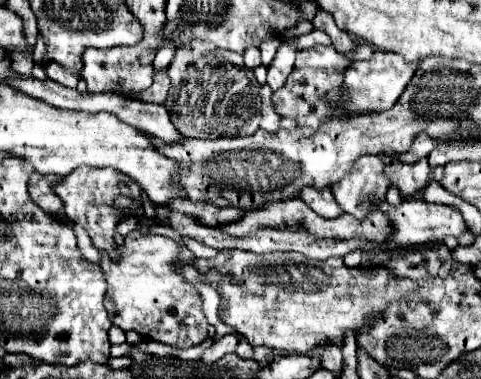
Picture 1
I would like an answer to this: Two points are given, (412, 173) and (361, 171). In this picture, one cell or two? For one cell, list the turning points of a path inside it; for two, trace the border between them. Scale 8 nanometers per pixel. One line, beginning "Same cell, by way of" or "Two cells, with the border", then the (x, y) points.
Two cells, with the border (382, 155), (383, 161), (385, 162), (385, 173), (391, 178), (392, 185)

